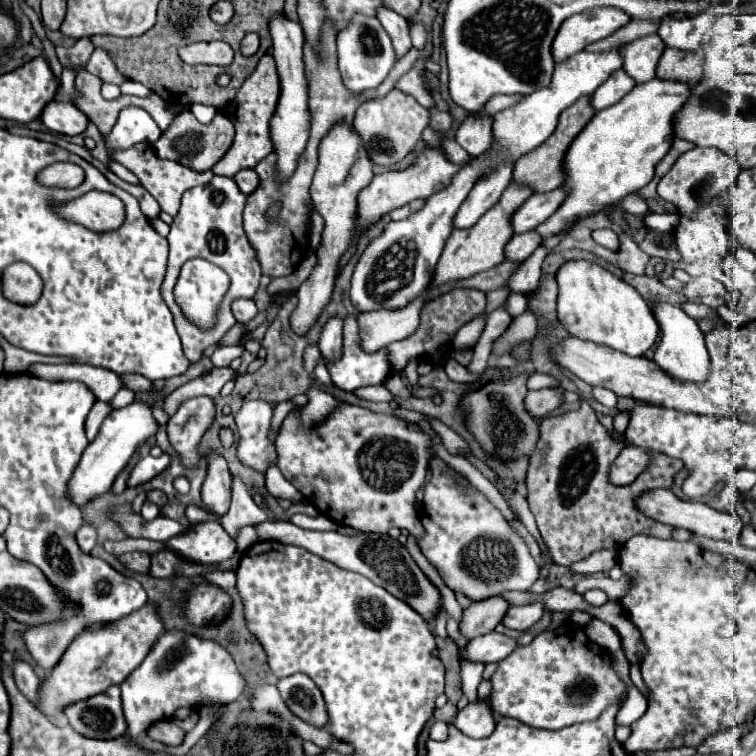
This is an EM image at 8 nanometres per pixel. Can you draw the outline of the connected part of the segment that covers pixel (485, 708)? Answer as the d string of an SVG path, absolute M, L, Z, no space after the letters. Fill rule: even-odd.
M479 700L477 704L469 704L465 710L457 712L453 726L469 738L487 738L495 730L491 702Z

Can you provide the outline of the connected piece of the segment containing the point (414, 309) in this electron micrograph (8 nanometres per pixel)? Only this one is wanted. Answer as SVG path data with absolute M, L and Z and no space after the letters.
M421 296L419 300L413 300L409 308L403 310L375 310L371 314L359 314L357 324L361 336L361 350L373 354L375 350L389 346L395 340L407 338L419 324L419 312L423 304L425 300Z

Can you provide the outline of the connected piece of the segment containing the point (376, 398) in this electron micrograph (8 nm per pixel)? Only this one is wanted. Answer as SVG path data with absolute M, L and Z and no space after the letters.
M367 386L367 388L359 388L359 390L355 390L355 394L359 396L359 398L365 398L365 400L373 400L373 402L389 402L389 400L393 400L393 394L385 388L385 386Z

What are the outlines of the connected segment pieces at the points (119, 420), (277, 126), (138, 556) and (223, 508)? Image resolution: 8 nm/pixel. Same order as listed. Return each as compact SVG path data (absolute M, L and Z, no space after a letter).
M133 402L125 408L109 412L109 416L103 420L103 426L101 426L97 438L85 448L79 468L73 472L73 478L69 484L71 500L81 506L81 504L89 502L91 498L109 492L117 474L127 466L127 462L133 456L133 452L137 450L137 446L141 446L149 436L153 436L157 432L157 426L159 424L157 424L157 420L153 420L149 404Z
M285 14L273 16L269 22L269 34L273 40L273 58L277 62L279 68L279 78L281 78L281 98L275 110L275 116L271 120L271 140L273 140L273 148L275 154L279 156L277 160L277 172L279 178L287 178L291 176L291 172L295 170L297 158L301 156L305 144L307 144L307 132L309 132L309 112L307 112L307 78L305 78L305 70L303 70L303 30L297 22L289 20Z
M129 552L129 554L119 556L119 560L121 560L129 570L135 570L135 572L147 572L147 570L149 570L149 564L151 564L149 554L143 554L143 552Z
M203 450L207 460L207 476L203 482L201 498L209 510L215 510L219 516L227 512L231 504L231 472L225 458L217 450Z

